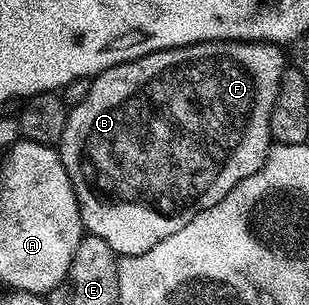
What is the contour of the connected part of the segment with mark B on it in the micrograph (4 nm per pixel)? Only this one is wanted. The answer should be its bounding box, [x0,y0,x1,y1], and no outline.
[58,41,274,256]

